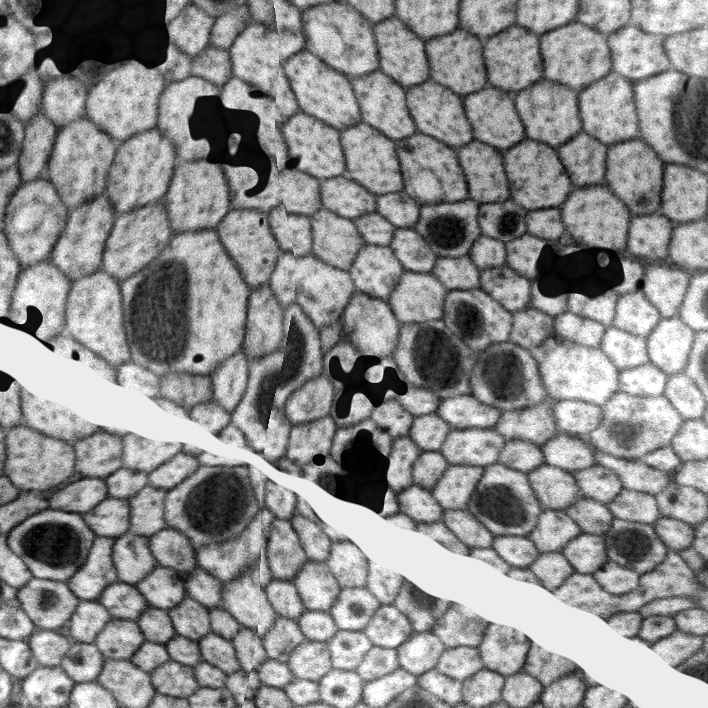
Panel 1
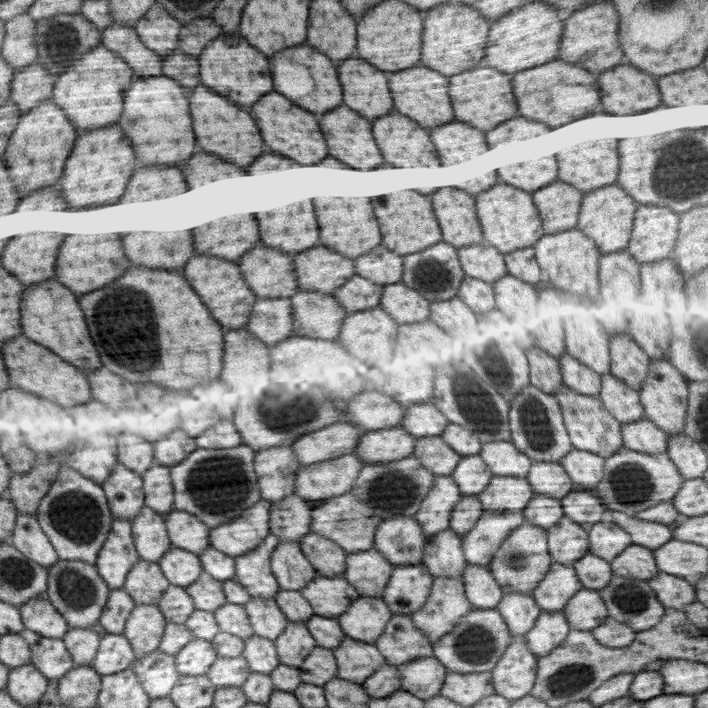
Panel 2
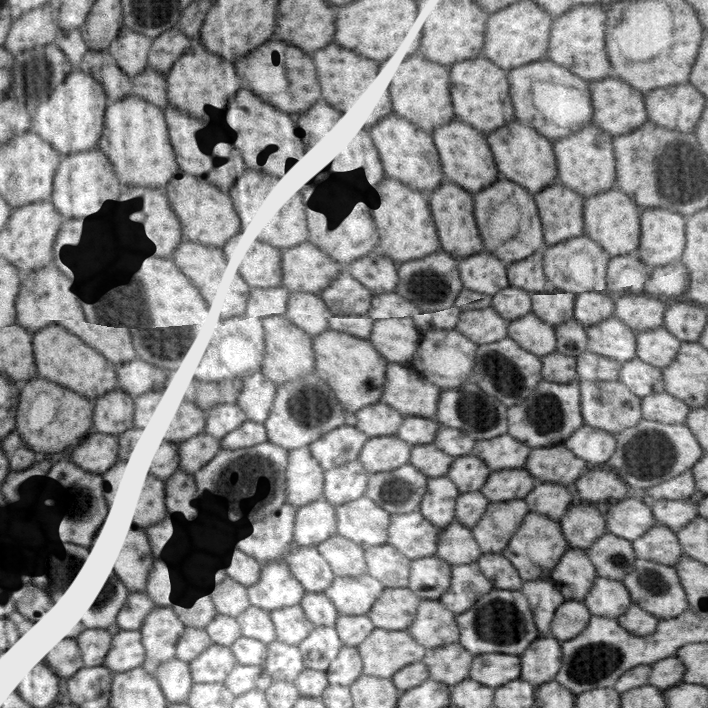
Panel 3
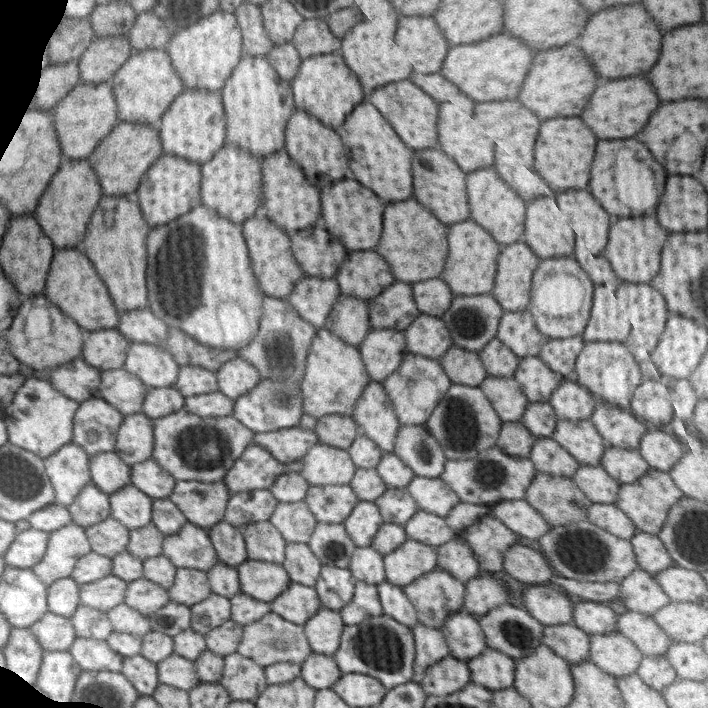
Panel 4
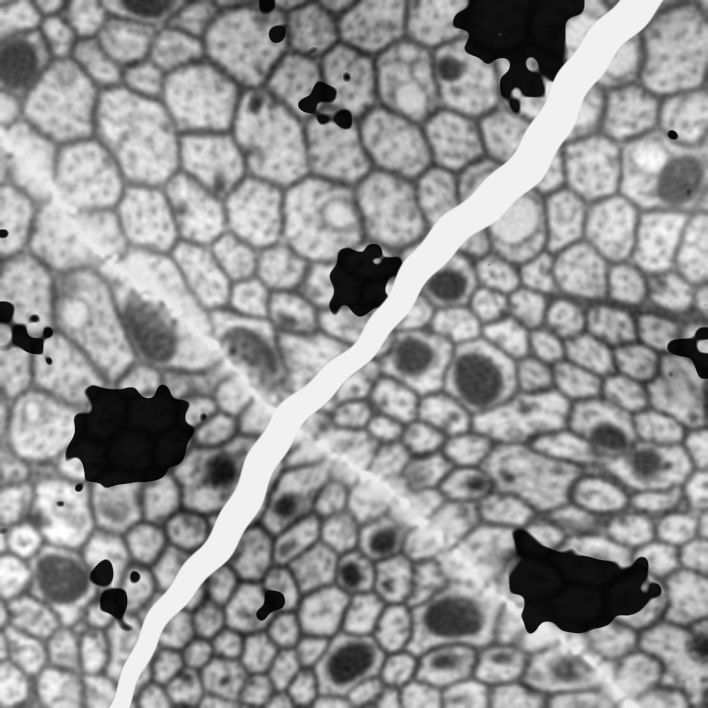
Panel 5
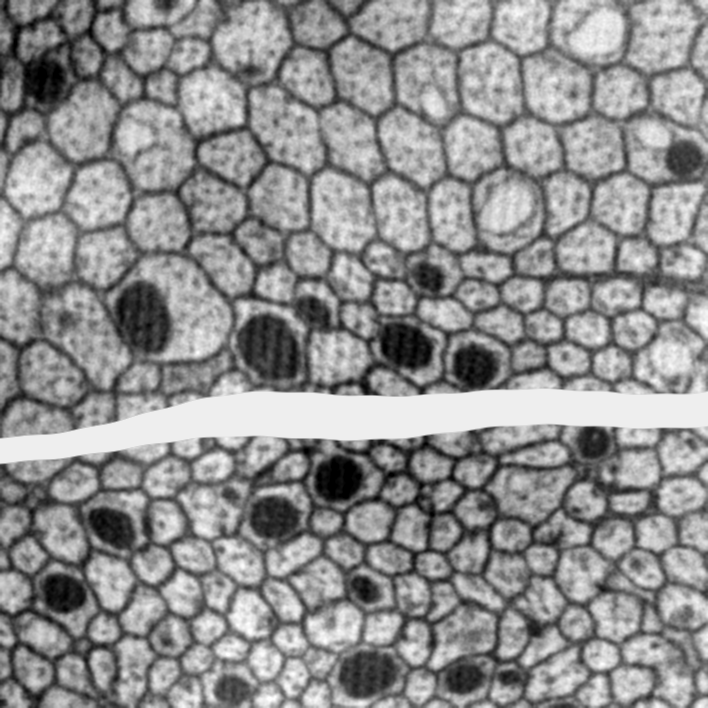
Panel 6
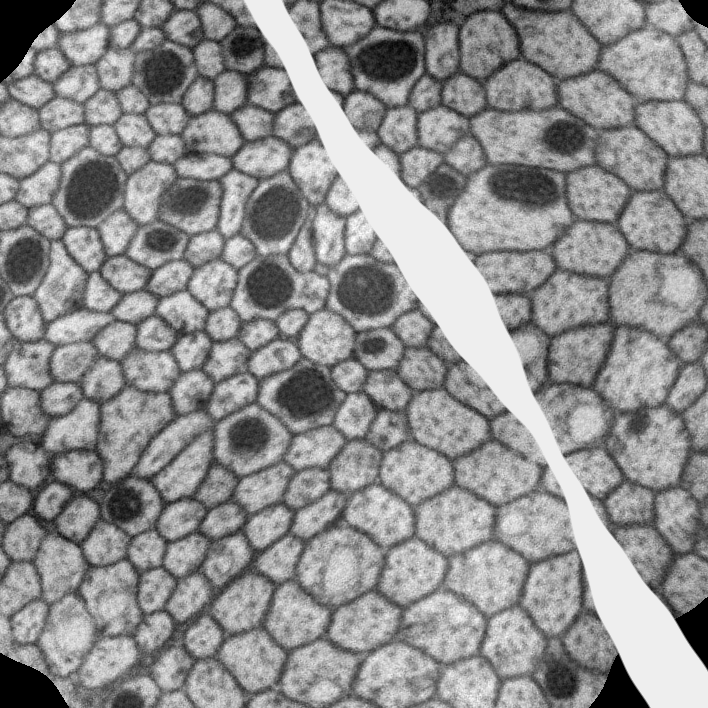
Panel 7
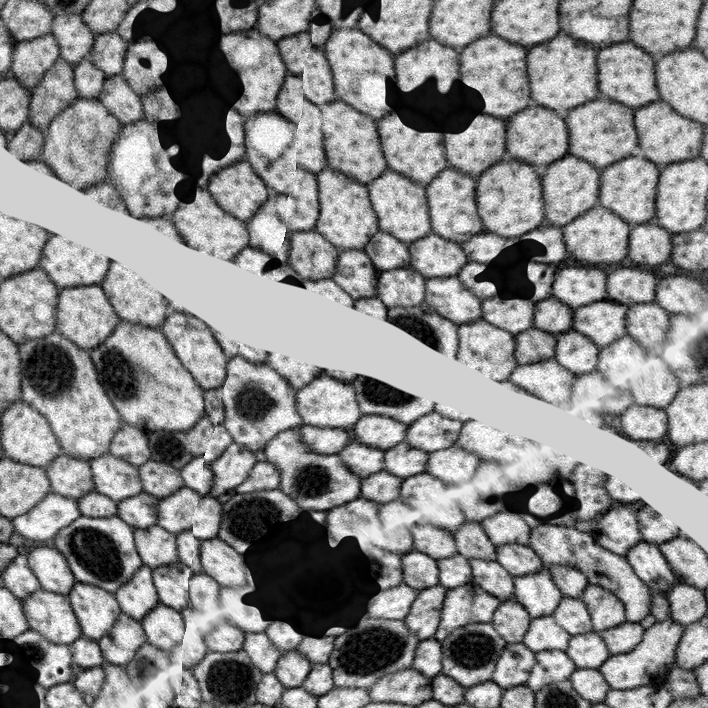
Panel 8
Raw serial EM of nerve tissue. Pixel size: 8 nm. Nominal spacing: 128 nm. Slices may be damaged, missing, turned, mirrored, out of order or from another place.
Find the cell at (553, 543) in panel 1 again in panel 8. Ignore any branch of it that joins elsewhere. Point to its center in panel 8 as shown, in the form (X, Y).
(537, 595)

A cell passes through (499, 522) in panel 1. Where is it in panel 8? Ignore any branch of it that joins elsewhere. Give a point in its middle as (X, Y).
(517, 559)

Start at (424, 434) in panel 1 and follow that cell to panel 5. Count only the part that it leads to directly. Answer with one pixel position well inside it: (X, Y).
(424, 471)

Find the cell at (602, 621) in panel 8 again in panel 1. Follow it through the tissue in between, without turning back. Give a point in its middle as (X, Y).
(632, 544)

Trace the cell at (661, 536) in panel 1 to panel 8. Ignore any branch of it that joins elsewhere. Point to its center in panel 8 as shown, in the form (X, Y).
(687, 606)

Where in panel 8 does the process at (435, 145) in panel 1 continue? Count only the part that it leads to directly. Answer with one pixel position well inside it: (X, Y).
(401, 208)

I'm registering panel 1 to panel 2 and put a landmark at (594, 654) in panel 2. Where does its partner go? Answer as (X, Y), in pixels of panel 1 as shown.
(599, 599)

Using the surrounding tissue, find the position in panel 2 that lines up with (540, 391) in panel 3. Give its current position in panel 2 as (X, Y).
(532, 396)

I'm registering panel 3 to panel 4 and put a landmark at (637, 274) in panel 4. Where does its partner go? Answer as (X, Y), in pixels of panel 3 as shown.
(595, 188)

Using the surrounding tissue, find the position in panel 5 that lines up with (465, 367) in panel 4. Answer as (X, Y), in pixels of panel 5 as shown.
(461, 321)

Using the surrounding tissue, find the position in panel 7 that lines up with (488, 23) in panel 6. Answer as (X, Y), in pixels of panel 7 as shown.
(491, 666)

